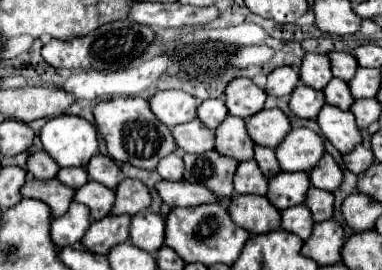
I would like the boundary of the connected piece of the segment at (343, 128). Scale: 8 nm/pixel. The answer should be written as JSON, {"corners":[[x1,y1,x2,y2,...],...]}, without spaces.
{"corners":[[324,105,318,113,318,125,322,135,344,155,360,143,360,131,356,127,354,115,350,111,334,109,332,105]]}

